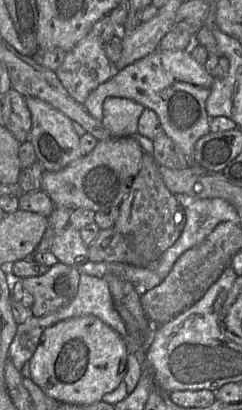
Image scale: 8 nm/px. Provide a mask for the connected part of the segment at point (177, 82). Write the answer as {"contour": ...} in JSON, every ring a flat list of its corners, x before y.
{"contour":[[155,50,123,69,114,70,106,82,89,93,83,106,91,116,101,122,104,100,112,96,131,99,153,110,164,133,181,149,188,159,188,165,192,166,196,142,210,132,206,99,213,80,204,66,192,58,188,50]]}

